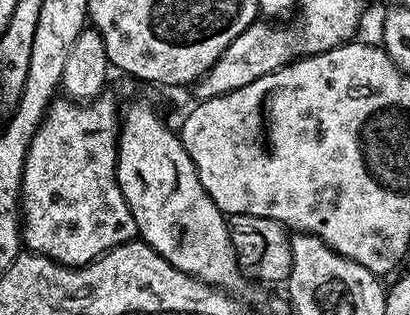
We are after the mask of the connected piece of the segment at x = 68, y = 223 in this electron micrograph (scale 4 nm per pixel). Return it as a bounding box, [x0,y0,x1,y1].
[20,96,137,266]

